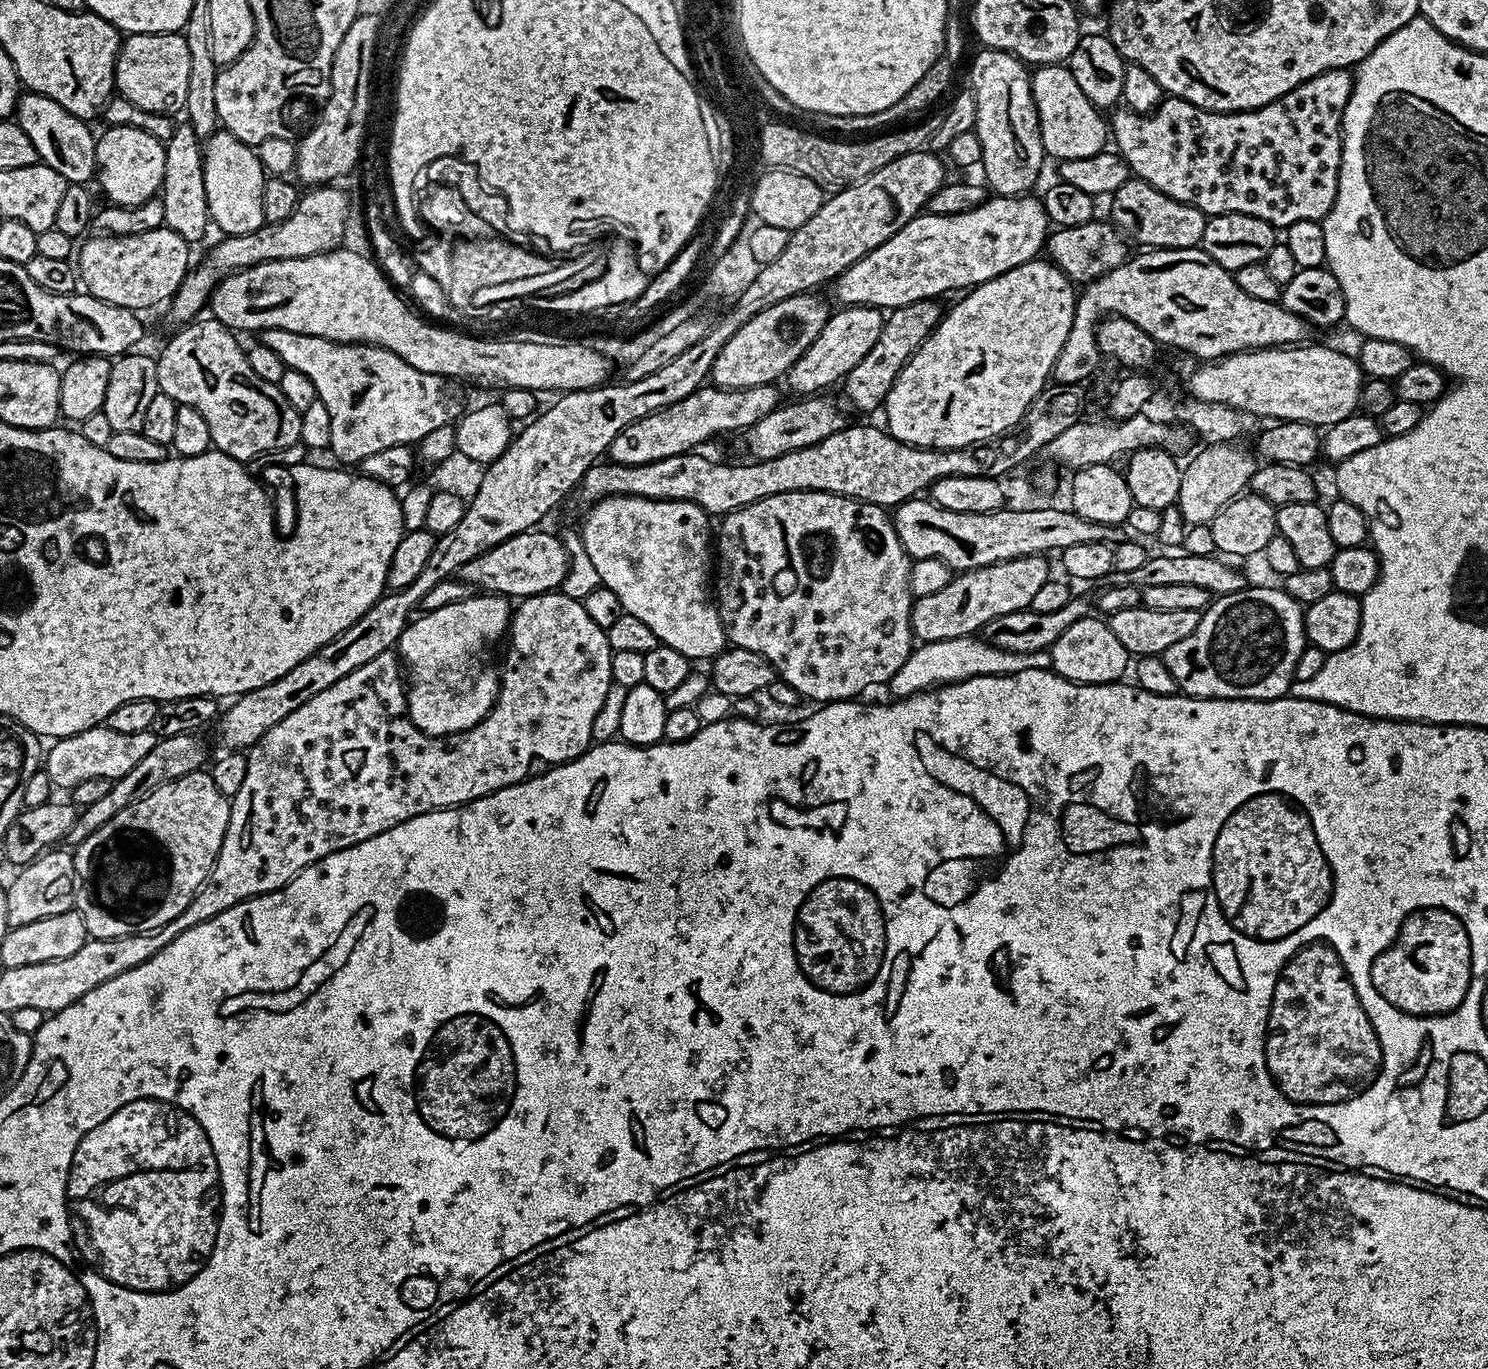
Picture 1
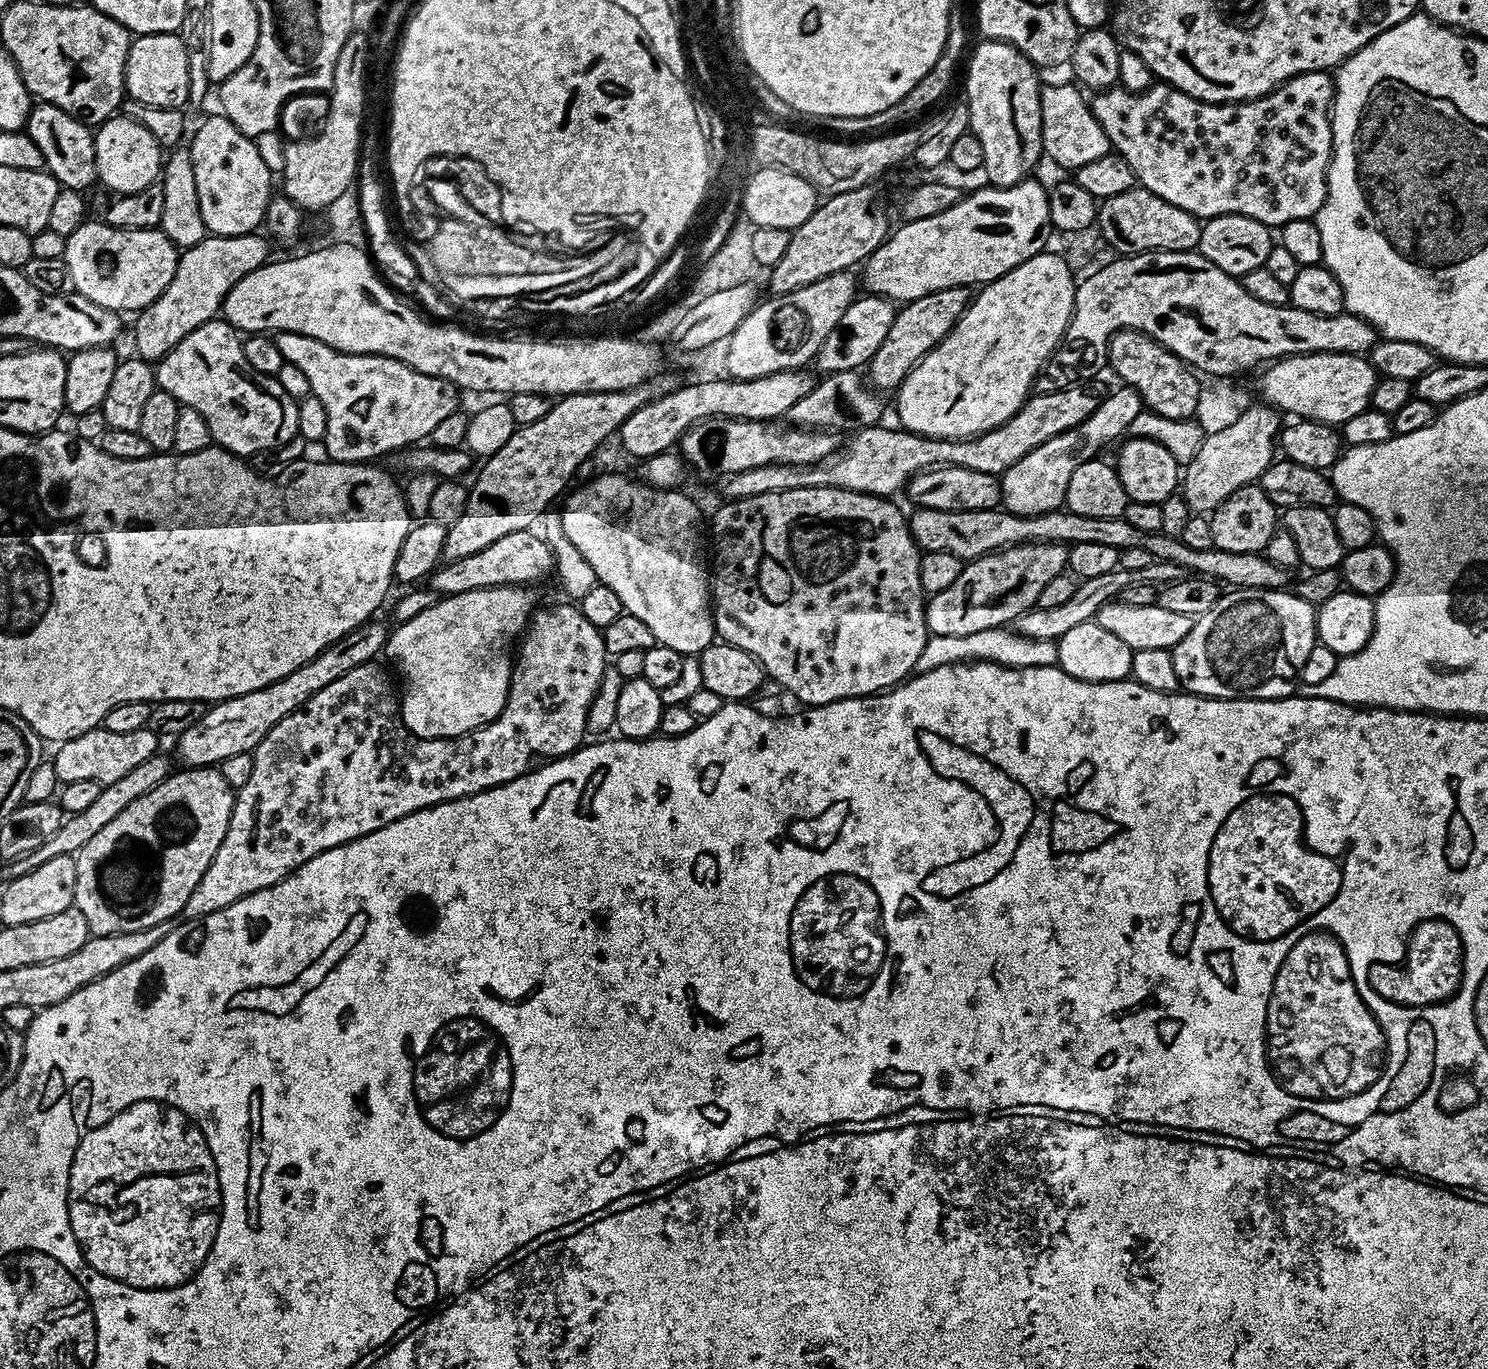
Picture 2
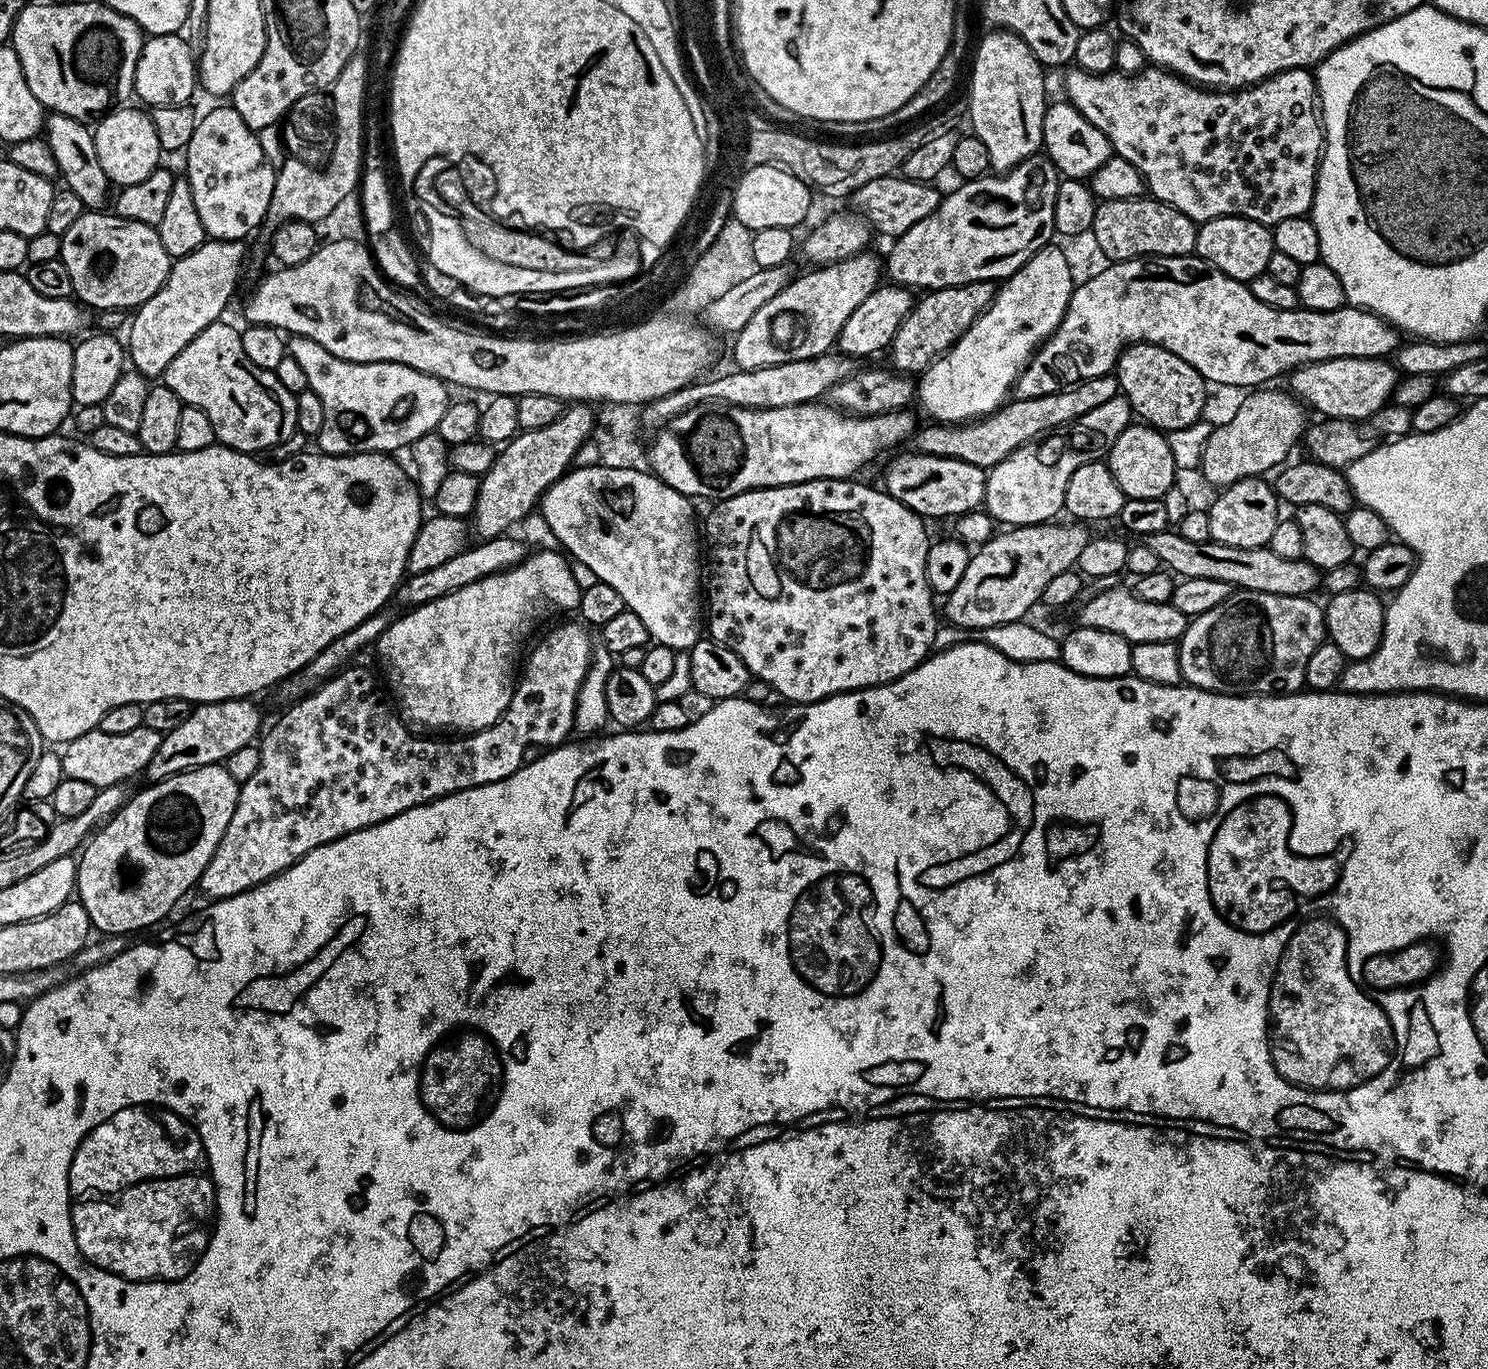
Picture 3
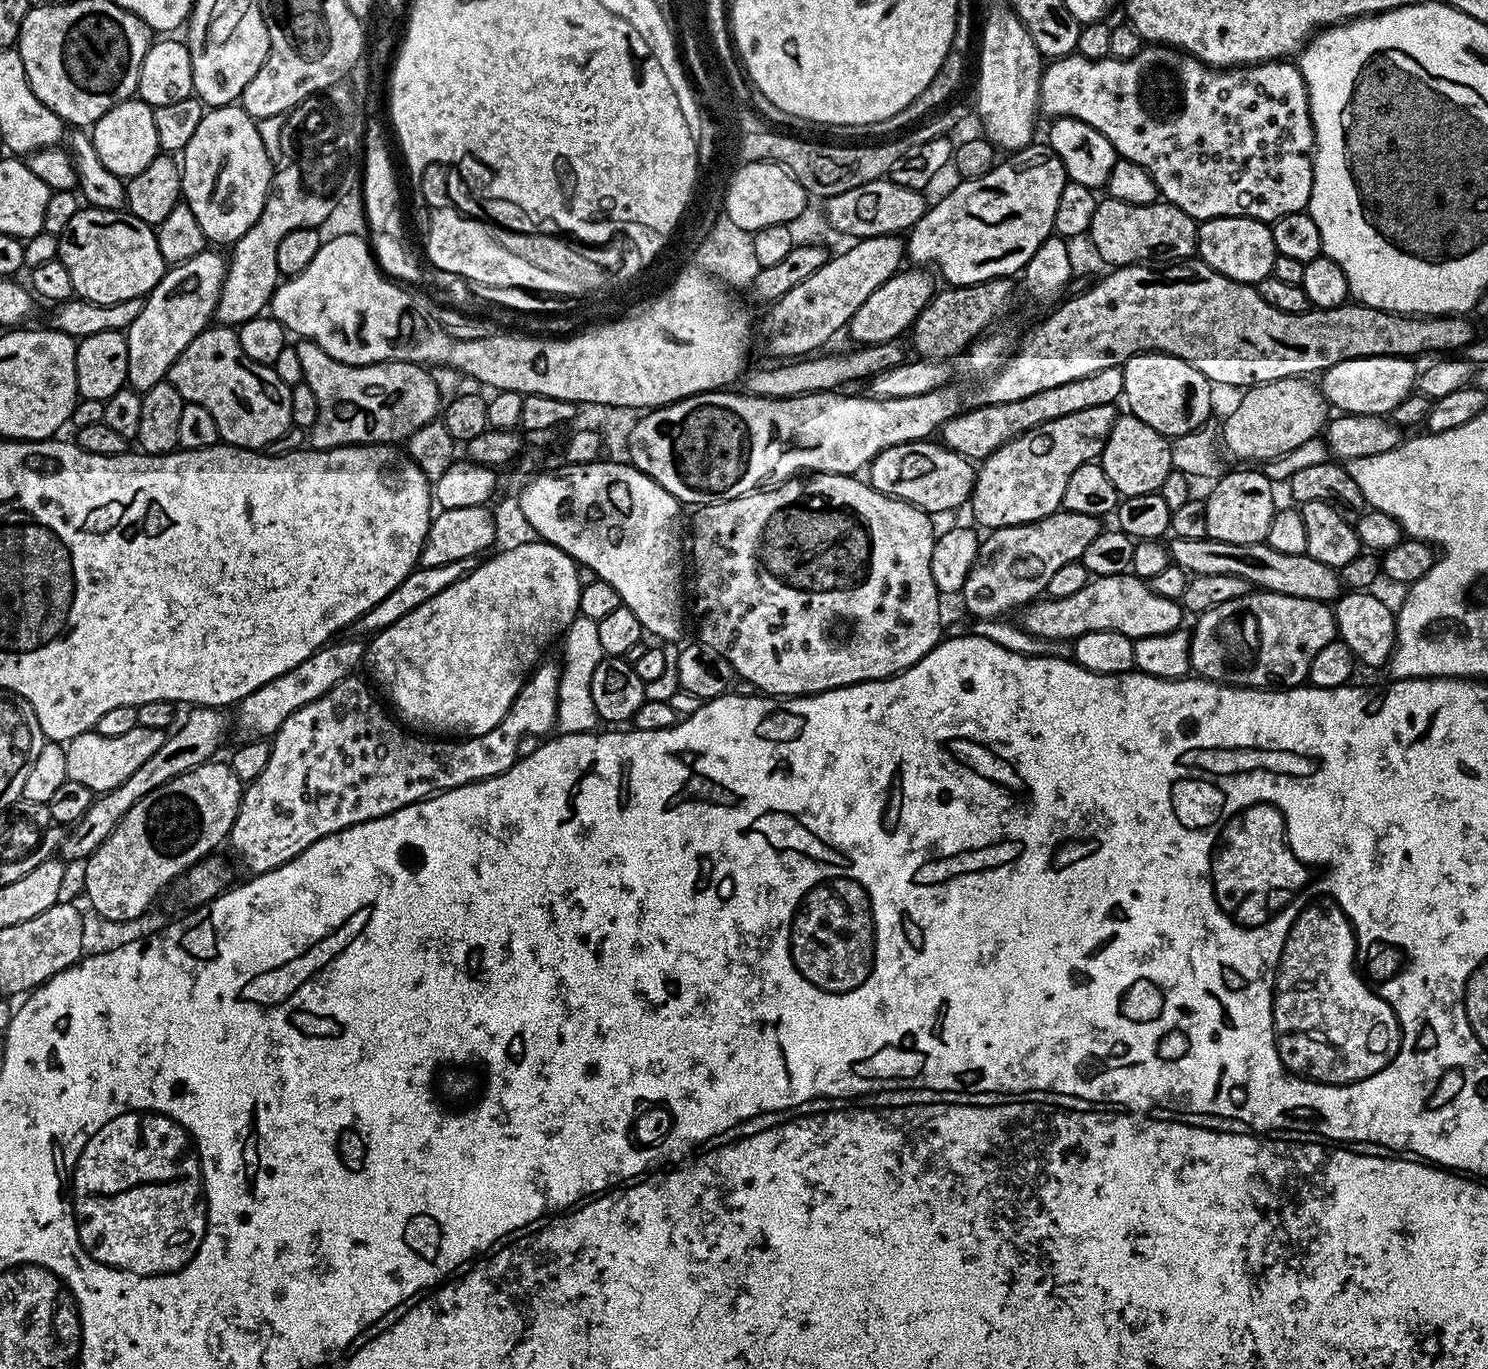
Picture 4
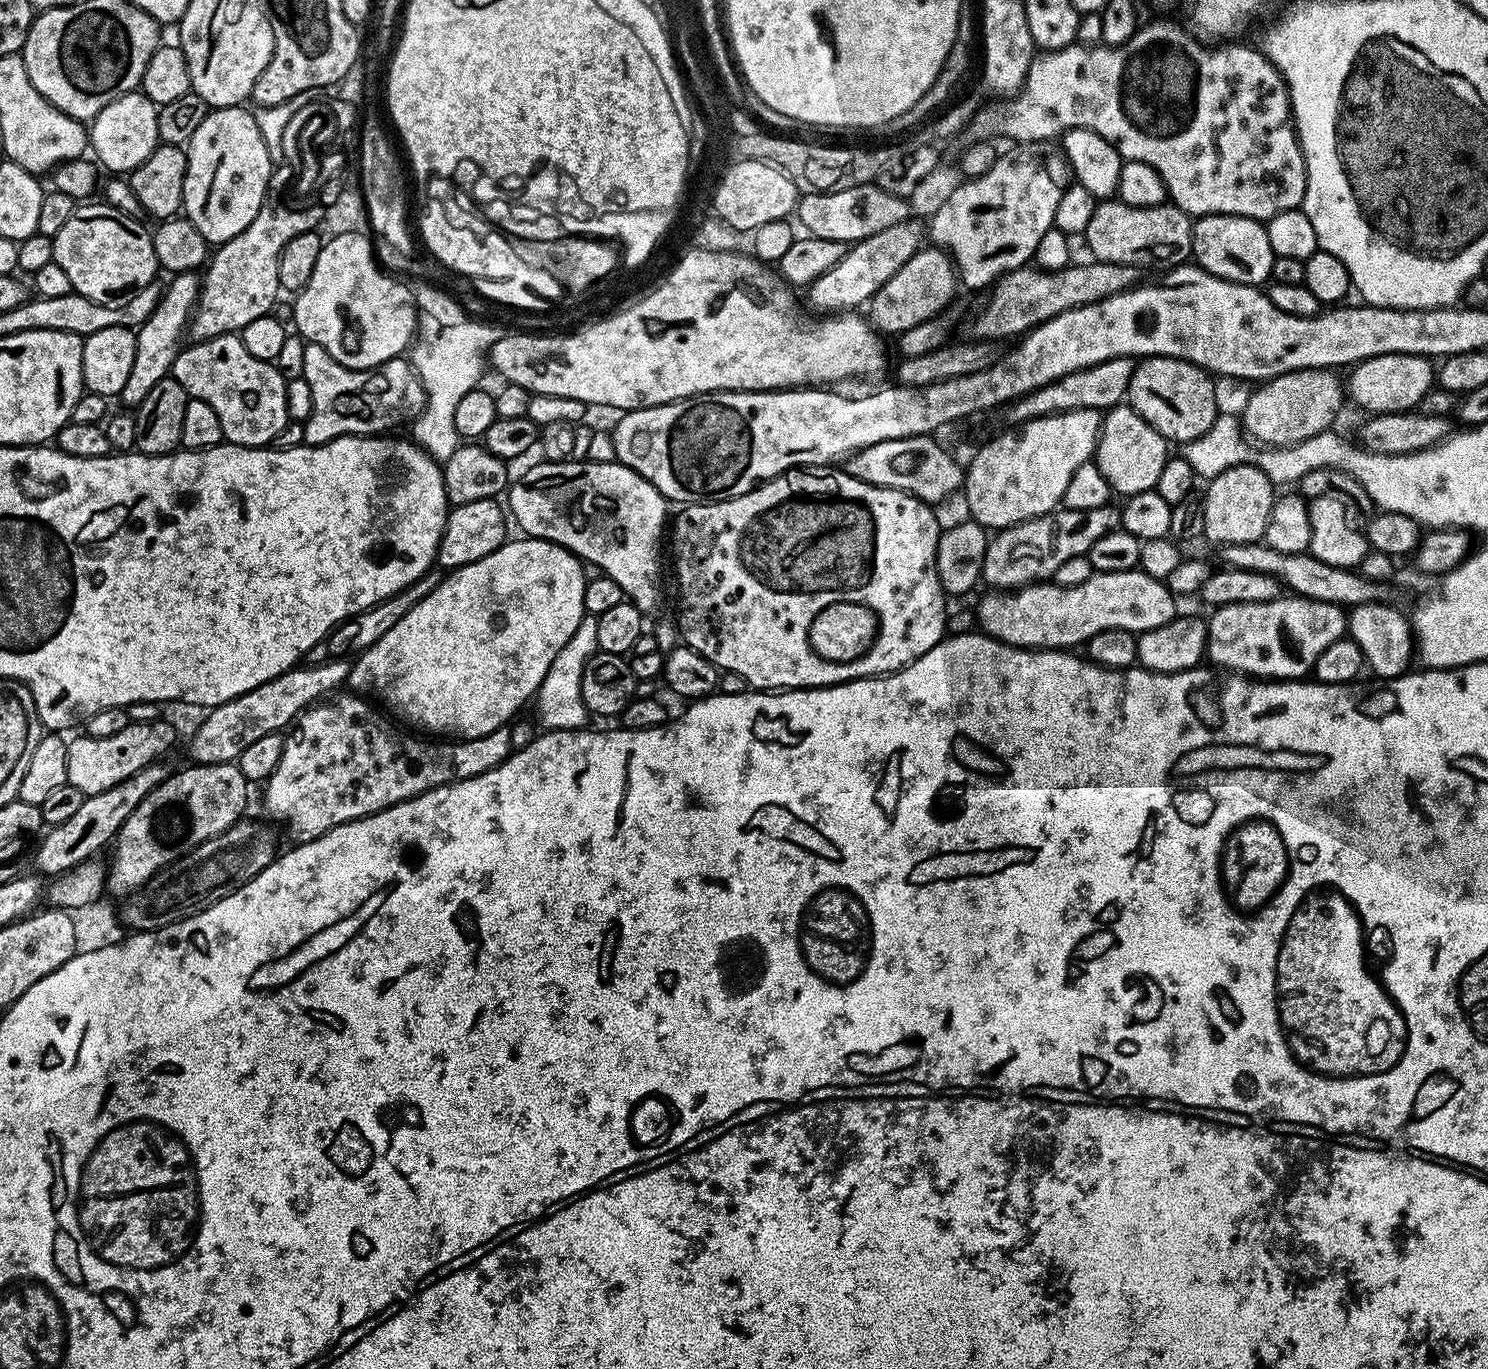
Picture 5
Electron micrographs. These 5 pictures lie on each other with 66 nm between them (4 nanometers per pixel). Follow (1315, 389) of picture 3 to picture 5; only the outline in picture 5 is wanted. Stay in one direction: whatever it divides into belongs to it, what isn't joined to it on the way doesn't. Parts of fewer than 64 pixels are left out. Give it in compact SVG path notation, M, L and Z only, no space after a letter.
M1382 354L1369 360L1362 360L1351 369L1346 376L1346 392L1360 408L1365 408L1365 413L1375 414L1378 412L1407 412L1415 409L1416 403L1431 392L1434 387L1434 364L1427 356L1411 356L1410 354Z

